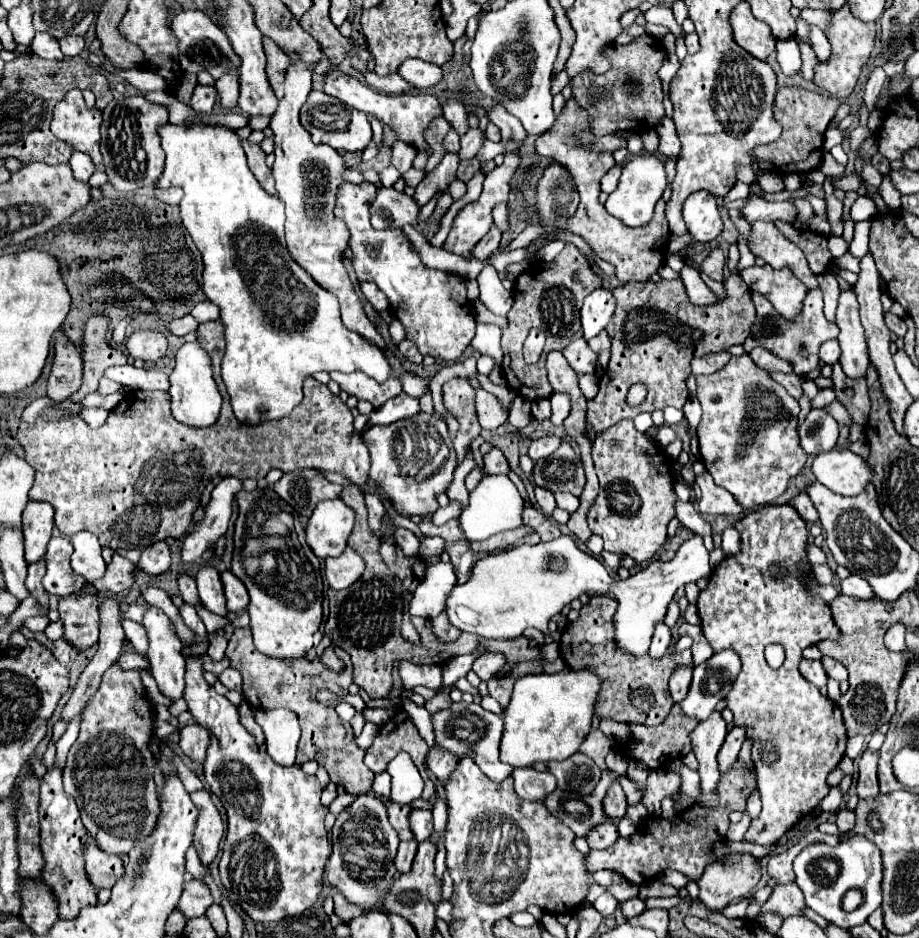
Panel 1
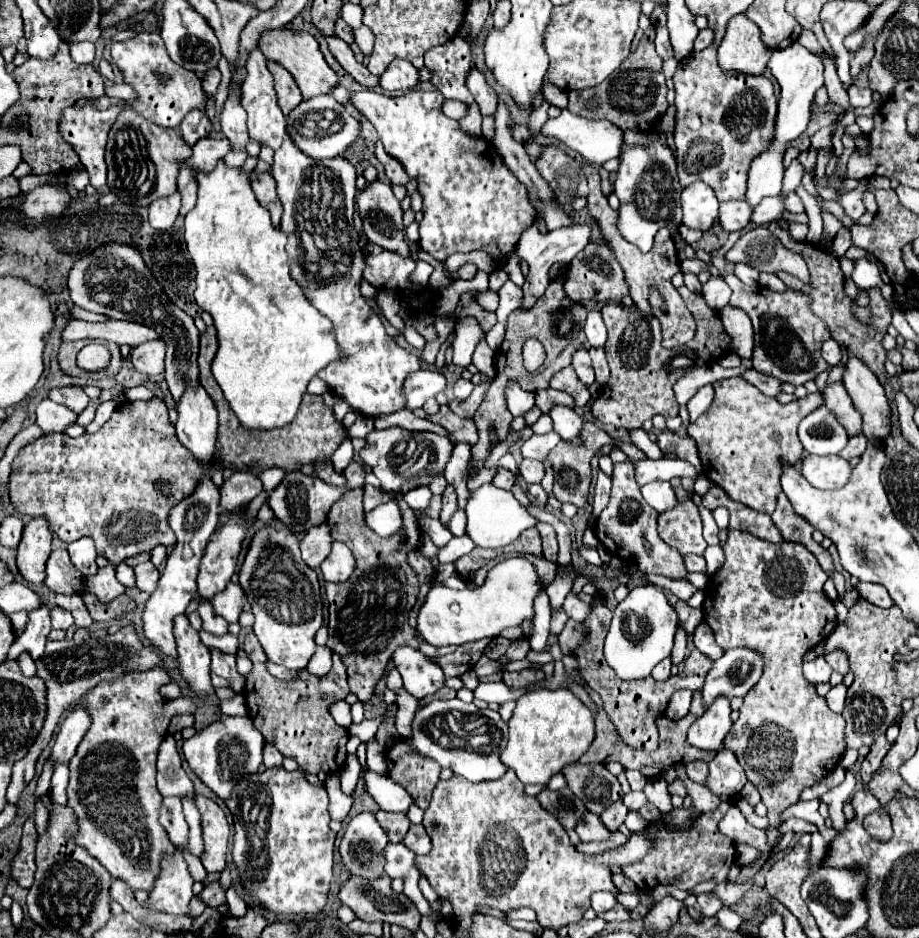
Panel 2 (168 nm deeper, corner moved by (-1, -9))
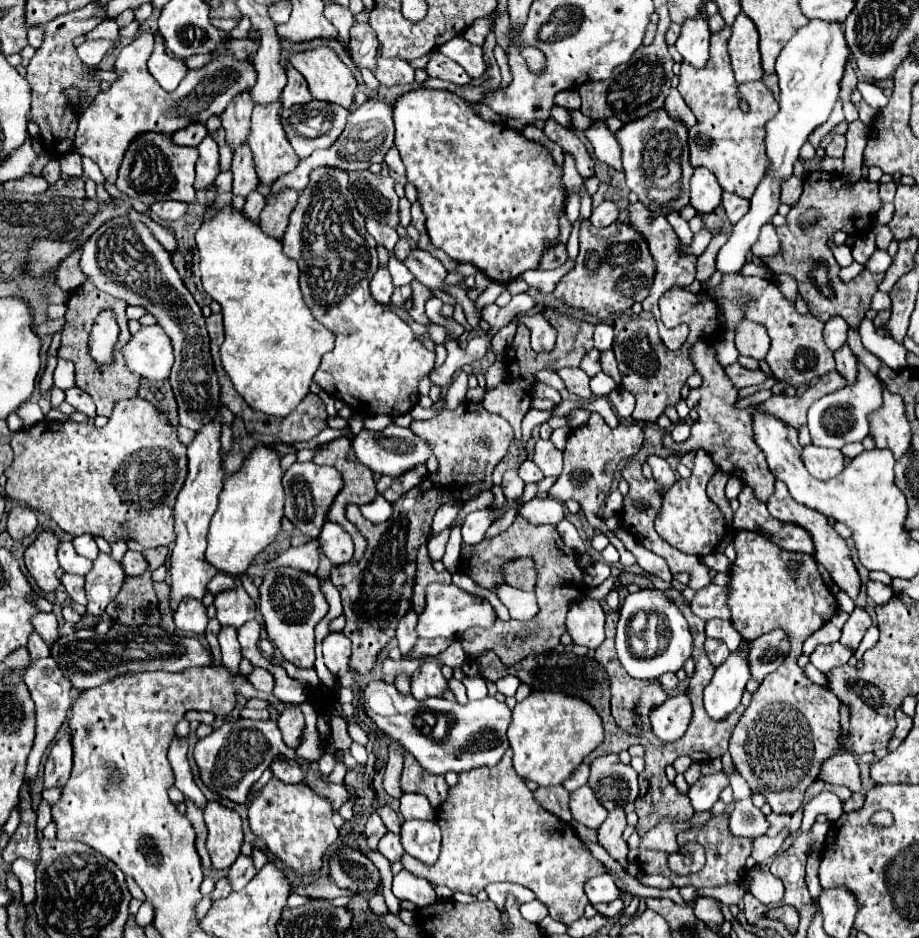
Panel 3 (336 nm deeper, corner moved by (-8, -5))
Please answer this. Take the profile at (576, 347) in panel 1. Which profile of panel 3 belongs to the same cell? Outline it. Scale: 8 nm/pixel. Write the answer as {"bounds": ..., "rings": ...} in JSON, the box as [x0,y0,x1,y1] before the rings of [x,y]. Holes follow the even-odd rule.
{"bounds":[581,349,601,377],"rings":[[[591,349],[591,351],[583,357],[583,361],[581,361],[581,369],[583,369],[589,377],[593,377],[593,375],[597,375],[597,373],[601,371],[599,357],[601,357],[601,353],[599,353],[597,349]]]}

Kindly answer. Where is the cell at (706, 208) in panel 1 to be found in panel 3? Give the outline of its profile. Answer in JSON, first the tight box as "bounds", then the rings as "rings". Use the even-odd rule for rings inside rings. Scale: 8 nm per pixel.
{"bounds":[689,167,721,213],"rings":[[[695,167],[689,185],[691,185],[691,205],[699,213],[711,213],[721,205],[721,187],[717,183],[717,177],[709,169]]]}

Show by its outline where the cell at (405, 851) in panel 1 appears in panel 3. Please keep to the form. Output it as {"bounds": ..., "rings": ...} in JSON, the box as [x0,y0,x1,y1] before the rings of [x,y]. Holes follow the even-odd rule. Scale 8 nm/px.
{"bounds":[377,833,405,863],"rings":[[[387,833],[387,835],[379,841],[377,851],[379,851],[381,855],[385,855],[391,863],[393,863],[393,861],[399,861],[399,859],[401,859],[401,855],[405,853],[405,851],[401,849],[399,835],[393,835],[393,833]]]}

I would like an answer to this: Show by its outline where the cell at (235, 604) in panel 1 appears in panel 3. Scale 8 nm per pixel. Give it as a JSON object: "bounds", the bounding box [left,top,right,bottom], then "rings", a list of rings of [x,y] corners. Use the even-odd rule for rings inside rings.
{"bounds":[215,581,257,627],"rings":[[[237,581],[235,589],[227,589],[217,593],[215,597],[215,609],[217,609],[217,619],[223,627],[241,627],[243,623],[255,619],[257,605],[255,601],[247,595],[243,585]]]}

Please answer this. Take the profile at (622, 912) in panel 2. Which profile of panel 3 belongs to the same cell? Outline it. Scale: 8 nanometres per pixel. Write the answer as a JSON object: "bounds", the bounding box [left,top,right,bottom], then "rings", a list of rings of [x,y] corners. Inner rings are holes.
{"bounds":[593,899,623,917],"rings":[[[615,899],[615,901],[611,901],[611,903],[597,903],[597,905],[593,905],[593,907],[595,907],[597,913],[601,913],[601,915],[605,915],[605,917],[615,917],[615,915],[621,913],[623,901],[621,901],[621,899]]]}

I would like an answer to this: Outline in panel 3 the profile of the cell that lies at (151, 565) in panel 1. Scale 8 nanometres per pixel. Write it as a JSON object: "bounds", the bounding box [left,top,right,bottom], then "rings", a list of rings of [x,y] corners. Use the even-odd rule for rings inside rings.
{"bounds":[121,551,145,575],"rings":[[[127,551],[121,559],[121,567],[127,575],[135,575],[135,573],[143,573],[145,571],[145,559],[141,557],[141,553],[135,551]]]}

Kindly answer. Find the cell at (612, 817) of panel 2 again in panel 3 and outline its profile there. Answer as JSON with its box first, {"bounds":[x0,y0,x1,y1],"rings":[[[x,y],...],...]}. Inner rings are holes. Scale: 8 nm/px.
{"bounds":[597,809,629,871],"rings":[[[623,809],[609,811],[609,817],[597,829],[597,841],[627,871],[627,863],[629,863],[627,861],[627,841],[623,841],[623,837],[621,837],[625,825],[627,825],[627,821],[625,821]]]}

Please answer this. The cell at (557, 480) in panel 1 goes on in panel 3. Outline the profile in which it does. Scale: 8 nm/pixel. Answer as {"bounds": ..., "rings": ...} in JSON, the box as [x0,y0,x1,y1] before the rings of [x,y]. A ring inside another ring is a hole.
{"bounds":[549,413,643,533],"rings":[[[591,413],[585,425],[569,431],[567,445],[563,451],[563,473],[557,477],[549,493],[561,503],[575,499],[581,505],[585,519],[595,529],[605,533],[607,527],[599,517],[599,509],[605,505],[609,497],[613,473],[619,469],[621,461],[633,457],[641,449],[641,443],[643,443],[643,429],[637,423],[619,421],[617,427],[609,427],[599,413]]]}

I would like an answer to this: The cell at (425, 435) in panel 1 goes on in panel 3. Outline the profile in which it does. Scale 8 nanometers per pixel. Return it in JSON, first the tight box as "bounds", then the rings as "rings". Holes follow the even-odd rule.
{"bounds":[351,423,433,477],"rings":[[[391,423],[383,431],[363,429],[359,435],[355,435],[351,445],[355,449],[355,455],[357,455],[359,463],[367,465],[373,473],[389,475],[389,477],[399,477],[407,469],[411,469],[419,463],[425,463],[433,455],[429,445],[425,445],[425,441],[421,441],[409,427],[399,427],[395,423]]]}

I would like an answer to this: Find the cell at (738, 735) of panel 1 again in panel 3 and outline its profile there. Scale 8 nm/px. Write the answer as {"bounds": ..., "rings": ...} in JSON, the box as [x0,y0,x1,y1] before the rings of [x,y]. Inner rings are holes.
{"bounds":[689,773,729,813],"rings":[[[715,773],[715,775],[707,775],[707,777],[701,777],[695,785],[689,787],[689,799],[691,799],[691,805],[695,809],[695,813],[703,813],[703,811],[709,811],[711,805],[719,799],[719,793],[723,787],[727,787],[729,781],[723,773]]]}

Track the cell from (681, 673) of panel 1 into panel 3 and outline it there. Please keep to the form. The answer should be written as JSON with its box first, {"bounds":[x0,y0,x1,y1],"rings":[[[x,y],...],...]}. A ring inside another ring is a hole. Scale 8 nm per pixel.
{"bounds":[651,693,691,743],"rings":[[[685,693],[667,697],[665,703],[657,705],[651,713],[651,727],[659,741],[671,743],[683,737],[691,721],[691,701]]]}

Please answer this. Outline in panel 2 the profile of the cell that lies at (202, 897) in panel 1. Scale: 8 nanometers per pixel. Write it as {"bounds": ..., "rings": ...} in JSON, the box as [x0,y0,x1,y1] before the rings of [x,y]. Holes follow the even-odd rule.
{"bounds":[196,881,224,909],"rings":[[[214,881],[214,883],[208,883],[206,887],[204,887],[204,891],[202,893],[198,893],[196,895],[200,901],[204,901],[208,907],[212,907],[212,909],[216,909],[216,907],[220,907],[220,905],[224,905],[224,889],[220,887],[220,883],[218,881]]]}

